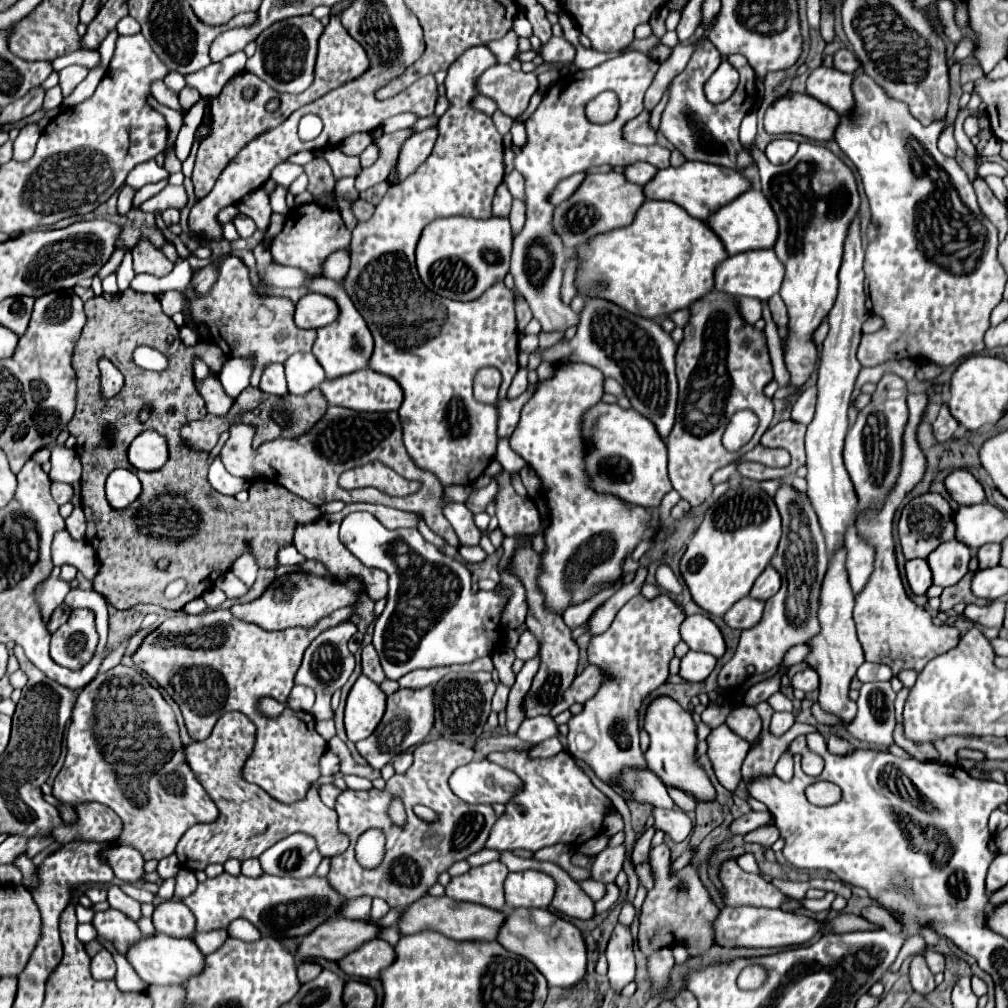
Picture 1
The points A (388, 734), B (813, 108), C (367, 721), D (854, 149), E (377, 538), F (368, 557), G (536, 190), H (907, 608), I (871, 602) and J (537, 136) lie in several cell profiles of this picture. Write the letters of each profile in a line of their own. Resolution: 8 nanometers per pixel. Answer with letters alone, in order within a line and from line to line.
A
B
C
D
E F
G J
H I

